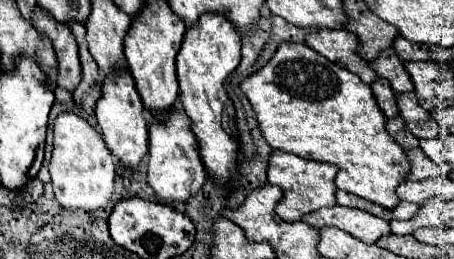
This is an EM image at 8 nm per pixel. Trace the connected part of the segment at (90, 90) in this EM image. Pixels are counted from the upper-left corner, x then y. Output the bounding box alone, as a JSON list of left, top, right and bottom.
[71,25,103,111]

